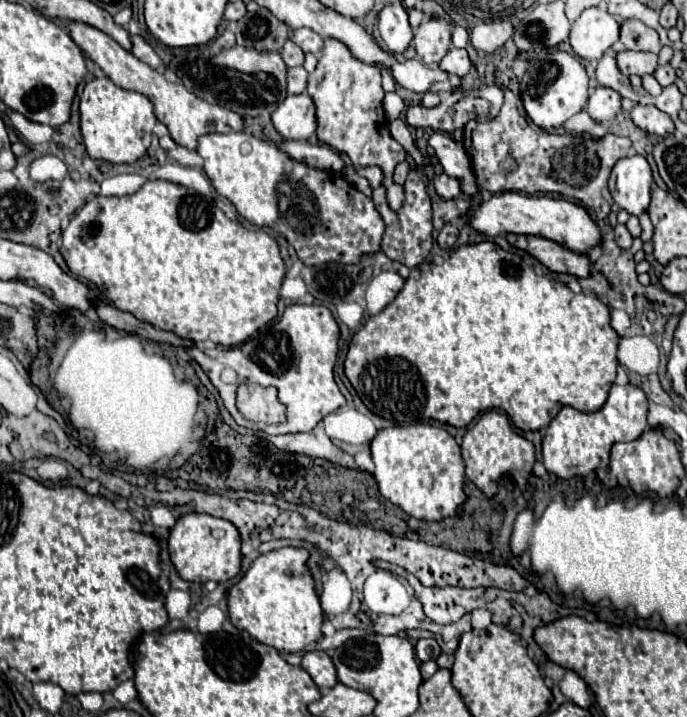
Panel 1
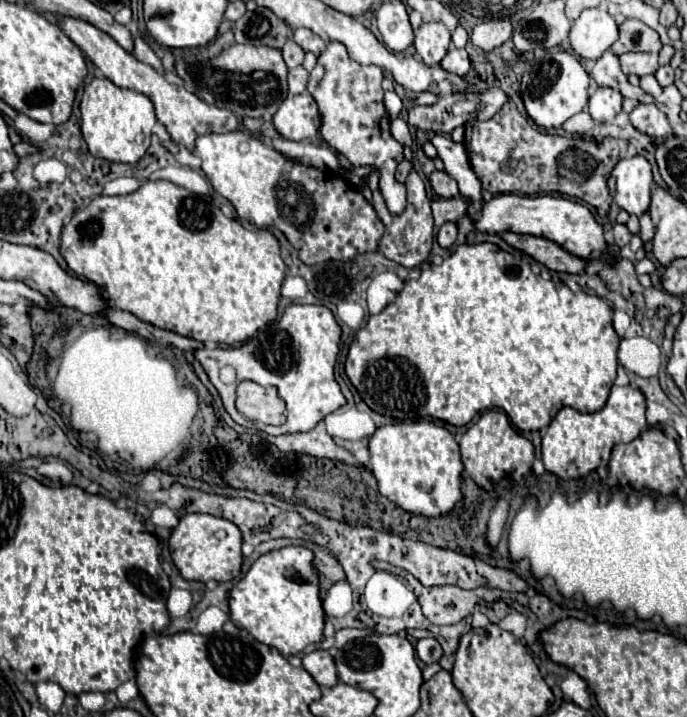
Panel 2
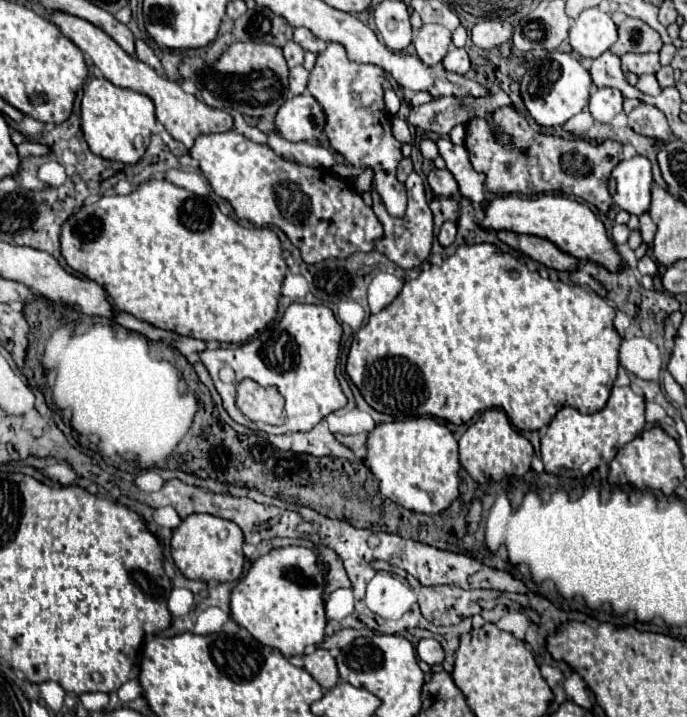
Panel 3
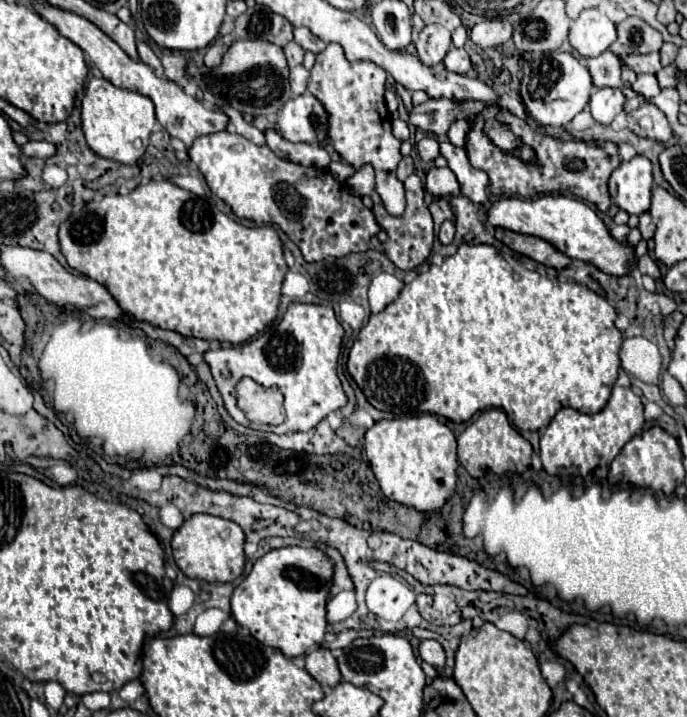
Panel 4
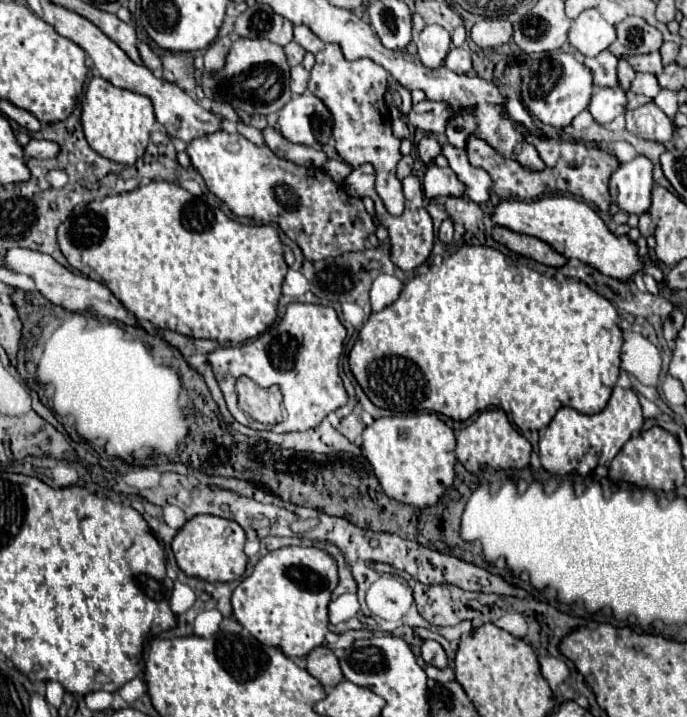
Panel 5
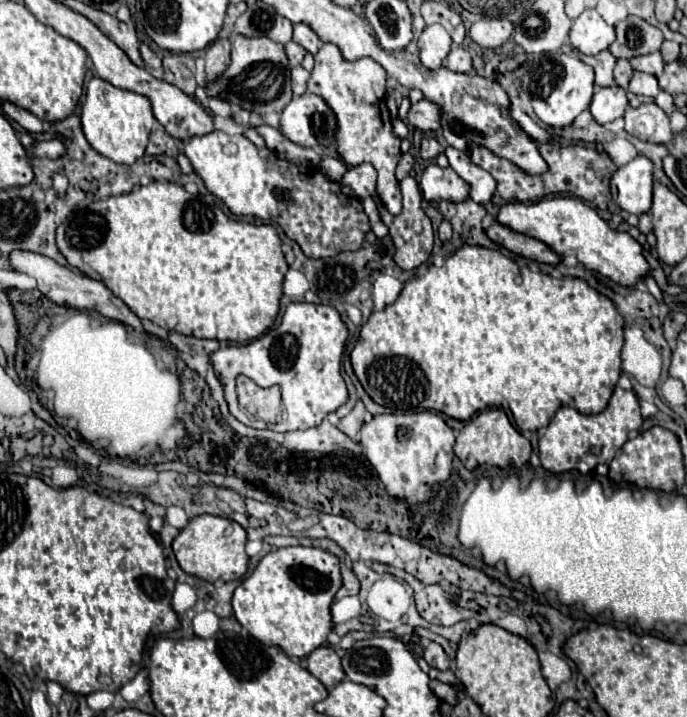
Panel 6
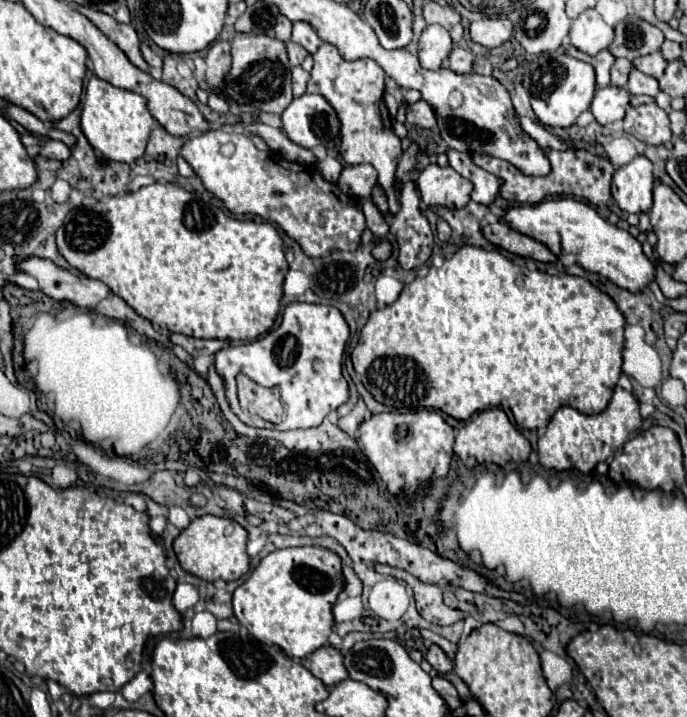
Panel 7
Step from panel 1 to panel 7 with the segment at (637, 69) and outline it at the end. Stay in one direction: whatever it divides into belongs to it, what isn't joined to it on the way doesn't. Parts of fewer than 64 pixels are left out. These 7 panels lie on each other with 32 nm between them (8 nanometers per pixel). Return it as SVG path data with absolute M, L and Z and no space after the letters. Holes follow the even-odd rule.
M654 52L654 54L648 54L648 56L640 56L632 64L640 72L644 72L648 76L654 76L654 78L660 78L662 72L664 72L664 68L666 68L666 60L664 60L662 52Z

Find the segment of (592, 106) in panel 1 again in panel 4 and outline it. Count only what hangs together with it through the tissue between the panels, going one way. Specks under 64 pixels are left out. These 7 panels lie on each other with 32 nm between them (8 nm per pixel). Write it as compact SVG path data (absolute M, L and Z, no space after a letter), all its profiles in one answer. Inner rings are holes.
M598 88L590 98L590 112L596 122L610 124L624 110L624 102L620 88Z

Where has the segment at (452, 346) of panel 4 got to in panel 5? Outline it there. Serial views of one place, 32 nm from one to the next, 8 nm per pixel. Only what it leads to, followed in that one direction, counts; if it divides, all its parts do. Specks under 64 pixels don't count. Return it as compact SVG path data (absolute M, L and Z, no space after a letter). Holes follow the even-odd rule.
M464 244L452 256L444 260L442 266L430 266L426 274L414 276L410 282L404 284L398 300L386 306L380 312L372 312L368 322L362 326L360 336L350 352L350 368L368 398L394 414L418 414L418 412L438 412L452 420L468 420L472 414L482 412L486 408L506 408L512 414L514 424L520 430L540 430L550 424L556 410L562 406L570 406L582 414L598 414L610 400L612 388L620 374L620 348L622 348L622 330L620 330L620 314L616 308L598 292L588 288L584 282L566 278L560 284L554 284L540 272L534 272L526 266L516 264L512 258L504 256L502 252L488 248L488 246L468 246Z

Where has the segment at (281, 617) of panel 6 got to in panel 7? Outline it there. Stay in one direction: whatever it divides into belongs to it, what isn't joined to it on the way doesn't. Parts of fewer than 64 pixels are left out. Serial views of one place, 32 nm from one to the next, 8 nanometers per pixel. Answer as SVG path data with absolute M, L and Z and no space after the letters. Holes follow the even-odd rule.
M322 546L270 552L234 592L234 616L262 644L280 646L290 658L304 658L328 644L334 628L332 606L344 588L342 560Z

